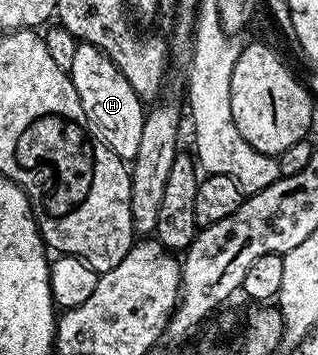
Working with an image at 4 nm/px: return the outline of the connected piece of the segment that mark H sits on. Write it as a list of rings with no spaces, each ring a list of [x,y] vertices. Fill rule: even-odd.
[[[82,41],[78,42],[73,63],[67,72],[81,100],[88,126],[95,132],[95,136],[113,149],[119,159],[124,161],[135,159],[138,146],[141,145],[146,110],[143,100],[128,79],[120,73],[108,55],[96,46]]]

